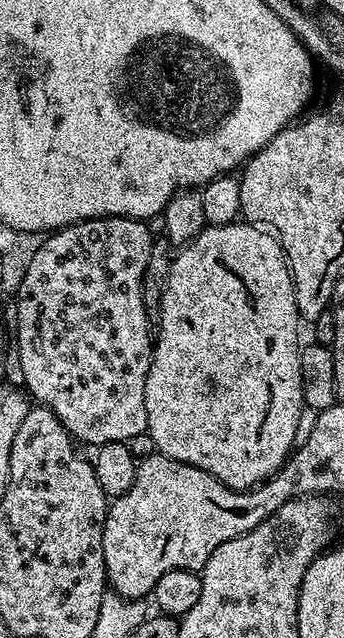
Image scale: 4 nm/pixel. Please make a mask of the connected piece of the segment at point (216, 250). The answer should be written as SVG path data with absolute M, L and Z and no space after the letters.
M235 221L230 224L207 226L200 233L200 237L196 237L186 247L181 248L173 256L170 272L168 273L168 285L164 289L164 297L162 298L162 312L156 317L156 342L154 344L154 357L150 360L150 368L148 369L148 381L144 385L144 409L146 410L146 429L145 434L150 435L150 439L154 442L153 450L159 455L167 455L181 463L192 465L196 469L200 469L204 473L208 473L212 477L216 477L224 486L232 488L234 491L248 491L252 487L263 483L265 479L271 479L290 457L290 452L294 450L300 439L300 431L298 435L298 426L302 423L302 411L304 412L304 404L302 401L302 382L300 381L300 361L302 353L300 350L300 342L298 343L298 323L300 324L300 316L298 306L296 305L296 297L294 296L294 279L290 276L290 266L286 263L286 254L282 251L282 245L277 238L269 230L263 229L261 226L247 223L245 221Z

